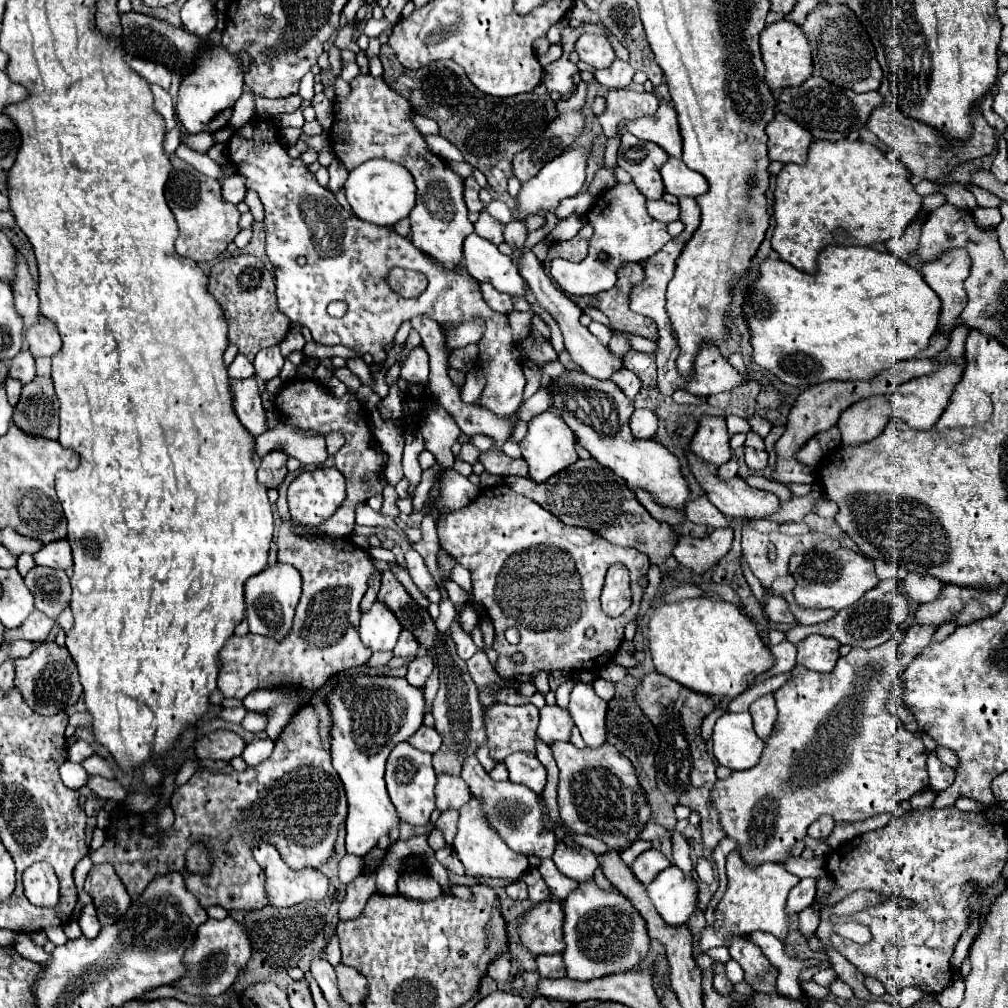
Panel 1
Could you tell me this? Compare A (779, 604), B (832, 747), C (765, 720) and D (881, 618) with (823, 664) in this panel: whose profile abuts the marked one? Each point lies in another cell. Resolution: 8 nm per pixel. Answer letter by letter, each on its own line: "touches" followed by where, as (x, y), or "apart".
A: apart
B: touches (816, 670)
C: apart
D: touches (822, 636)

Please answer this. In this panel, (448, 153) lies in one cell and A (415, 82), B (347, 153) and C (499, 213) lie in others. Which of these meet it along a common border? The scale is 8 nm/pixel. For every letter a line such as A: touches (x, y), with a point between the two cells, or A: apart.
A: touches (453, 144)
B: touches (431, 151)
C: apart

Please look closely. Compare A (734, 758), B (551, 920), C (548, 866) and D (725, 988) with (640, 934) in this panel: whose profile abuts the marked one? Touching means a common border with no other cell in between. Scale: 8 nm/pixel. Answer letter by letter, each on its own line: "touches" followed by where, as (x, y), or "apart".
A: apart
B: touches (562, 927)
C: touches (570, 892)
D: apart

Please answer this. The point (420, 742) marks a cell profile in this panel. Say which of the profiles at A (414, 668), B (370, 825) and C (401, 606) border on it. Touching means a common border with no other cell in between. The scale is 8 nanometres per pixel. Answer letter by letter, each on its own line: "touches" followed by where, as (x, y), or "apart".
A: apart
B: touches (414, 732)
C: touches (441, 739)

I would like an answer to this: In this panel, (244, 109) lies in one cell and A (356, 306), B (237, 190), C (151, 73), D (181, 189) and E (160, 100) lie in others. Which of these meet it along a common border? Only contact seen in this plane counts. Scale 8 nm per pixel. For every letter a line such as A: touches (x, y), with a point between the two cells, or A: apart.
A: touches (245, 123)
B: apart
C: apart
D: apart
E: apart

